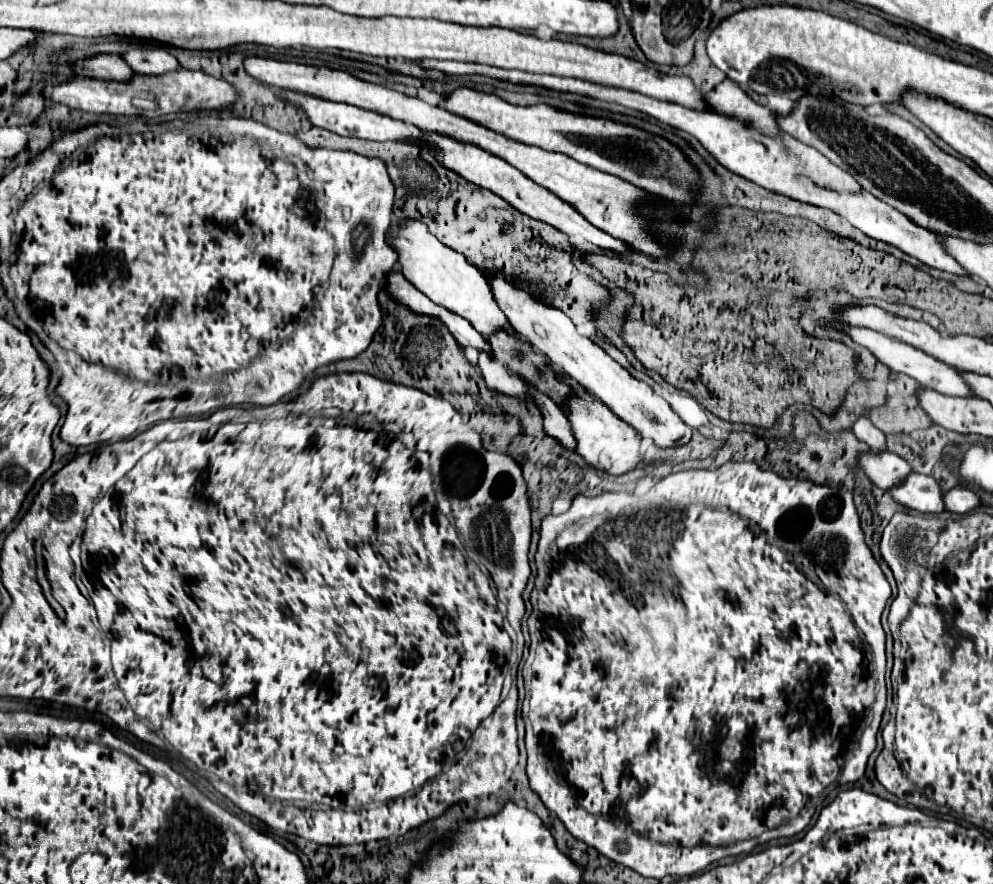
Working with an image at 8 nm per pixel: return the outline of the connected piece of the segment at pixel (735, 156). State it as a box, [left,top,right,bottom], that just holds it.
[413,59,969,277]

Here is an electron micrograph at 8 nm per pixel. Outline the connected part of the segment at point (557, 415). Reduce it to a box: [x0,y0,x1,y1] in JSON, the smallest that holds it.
[539,397,577,451]

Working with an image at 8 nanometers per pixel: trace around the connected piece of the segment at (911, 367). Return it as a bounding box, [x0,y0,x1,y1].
[847,327,975,397]

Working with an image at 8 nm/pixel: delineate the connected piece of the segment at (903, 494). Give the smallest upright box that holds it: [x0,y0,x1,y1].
[891,473,945,513]

